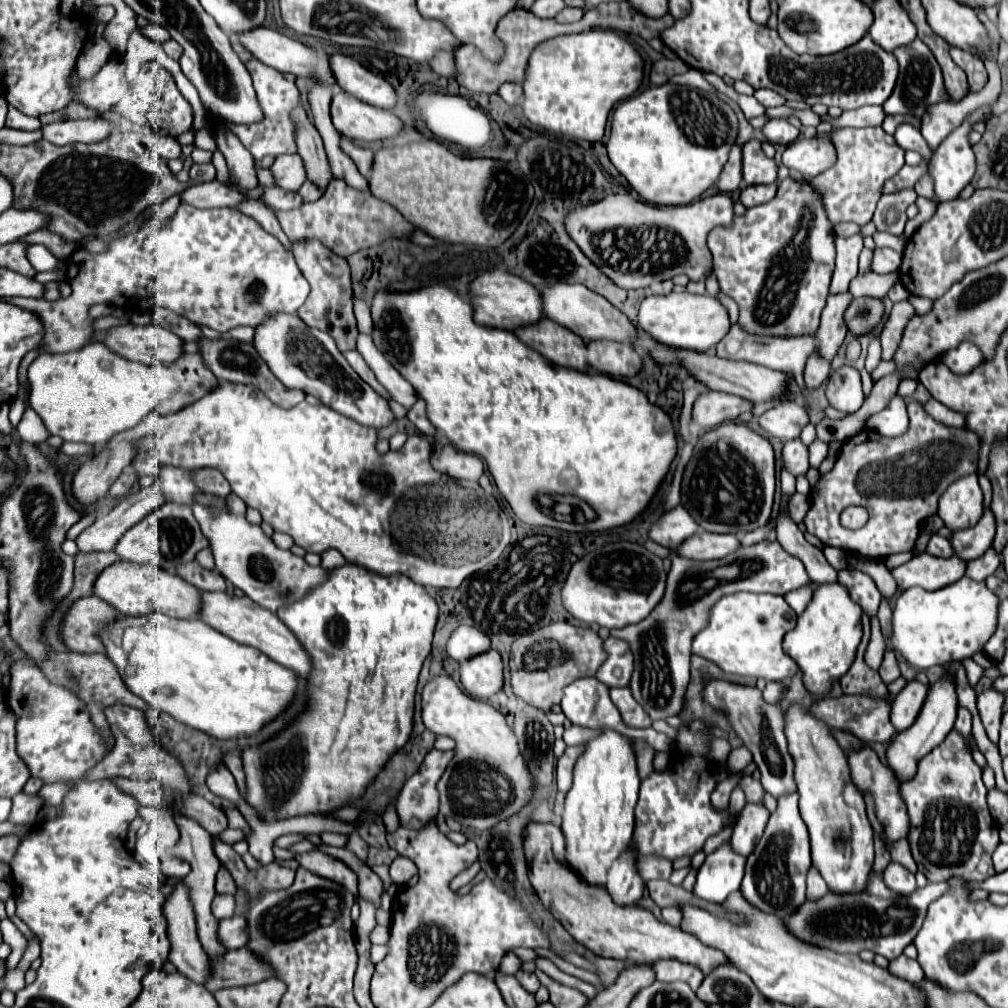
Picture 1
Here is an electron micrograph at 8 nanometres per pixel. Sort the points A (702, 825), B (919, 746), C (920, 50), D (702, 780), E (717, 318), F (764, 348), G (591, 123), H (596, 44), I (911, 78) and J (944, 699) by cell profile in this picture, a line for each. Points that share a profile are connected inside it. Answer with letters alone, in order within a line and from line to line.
A D
B J
C I
E
F
G H

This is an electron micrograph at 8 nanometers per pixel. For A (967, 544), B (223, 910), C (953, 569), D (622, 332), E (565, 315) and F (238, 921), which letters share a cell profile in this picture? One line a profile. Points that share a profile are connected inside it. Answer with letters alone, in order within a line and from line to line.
A
B
C
D E
F

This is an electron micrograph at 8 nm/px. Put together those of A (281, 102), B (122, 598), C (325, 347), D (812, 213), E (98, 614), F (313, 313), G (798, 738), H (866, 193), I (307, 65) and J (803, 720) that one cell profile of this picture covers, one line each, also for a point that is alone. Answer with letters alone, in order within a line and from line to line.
A
B
C
D
E
F
G J
H
I

